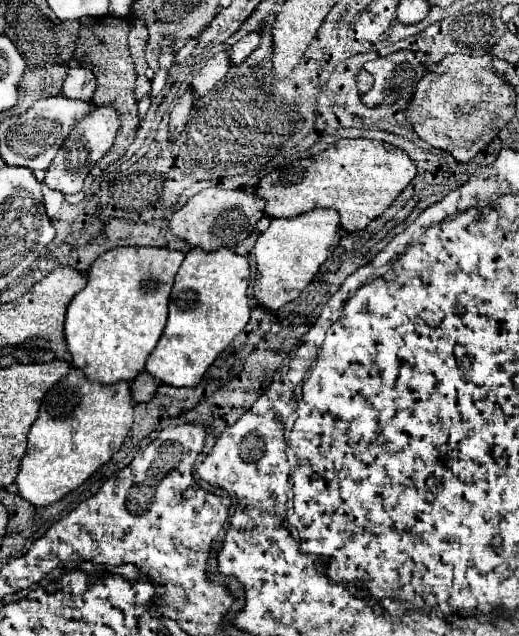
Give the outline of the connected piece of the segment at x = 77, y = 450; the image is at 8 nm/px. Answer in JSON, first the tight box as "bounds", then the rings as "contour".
{"bounds":[16,368,134,506],"contour":[[[72,368],[64,380],[60,380],[46,392],[40,406],[40,414],[30,426],[28,448],[20,462],[20,472],[16,476],[18,496],[34,506],[50,506],[58,502],[62,496],[66,496],[70,490],[78,488],[120,450],[132,426],[132,412],[134,410],[132,410],[130,384],[118,382],[118,384],[102,386],[96,382],[88,382],[80,370]]]}

